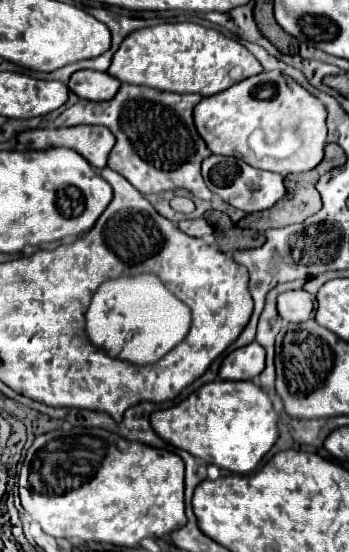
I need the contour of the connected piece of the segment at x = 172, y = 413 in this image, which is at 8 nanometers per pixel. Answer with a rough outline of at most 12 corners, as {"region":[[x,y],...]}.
{"region":[[250,380],[204,384],[150,416],[172,446],[248,474],[278,440]]}

